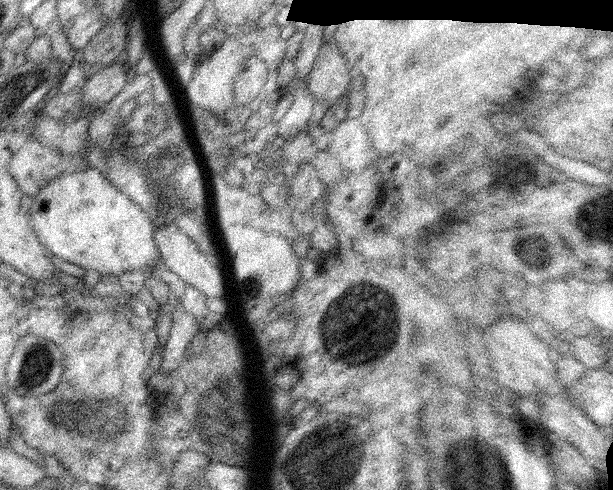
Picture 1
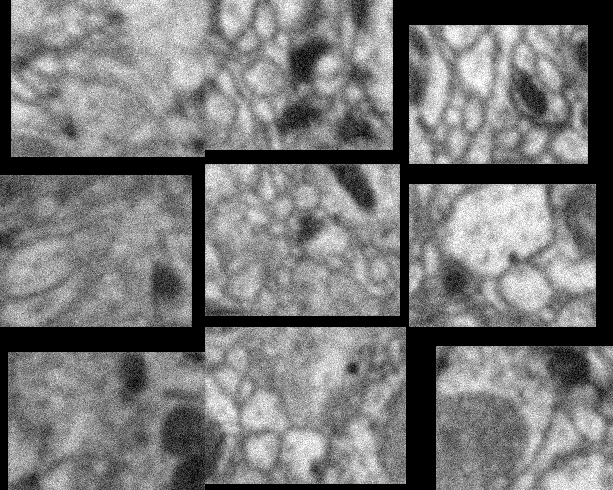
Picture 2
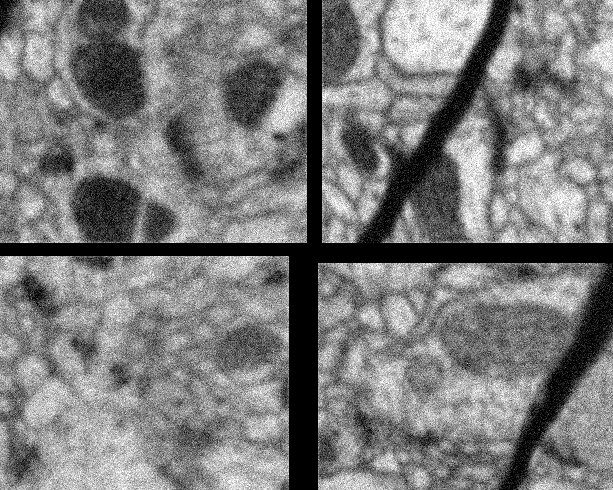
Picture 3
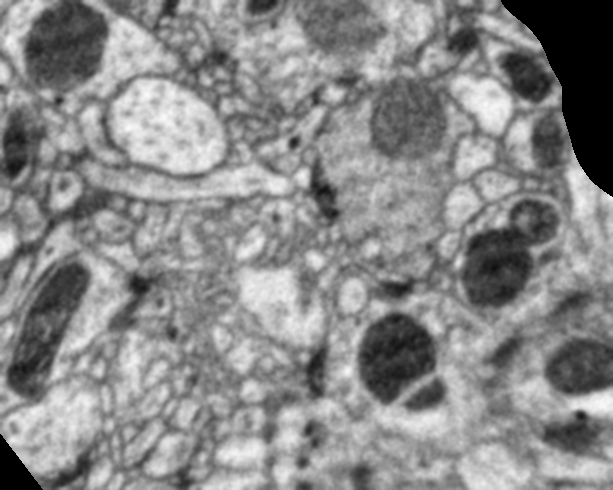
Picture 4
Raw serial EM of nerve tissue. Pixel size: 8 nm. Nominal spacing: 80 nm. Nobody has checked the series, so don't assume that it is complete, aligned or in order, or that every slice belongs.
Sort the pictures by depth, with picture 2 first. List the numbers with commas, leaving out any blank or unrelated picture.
2, 3, 4, 1

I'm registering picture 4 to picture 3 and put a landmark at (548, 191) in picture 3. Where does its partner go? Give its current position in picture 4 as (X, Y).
(142, 375)

